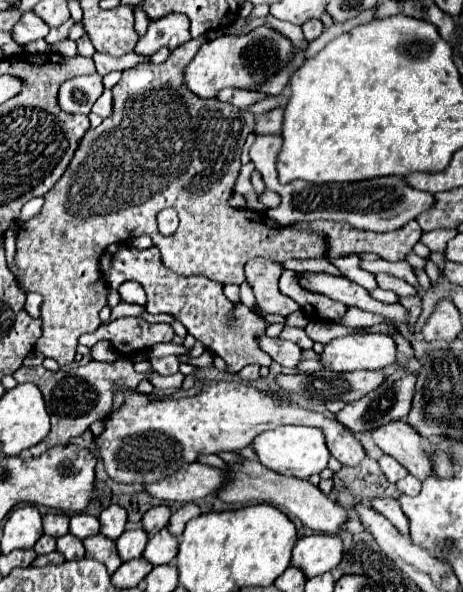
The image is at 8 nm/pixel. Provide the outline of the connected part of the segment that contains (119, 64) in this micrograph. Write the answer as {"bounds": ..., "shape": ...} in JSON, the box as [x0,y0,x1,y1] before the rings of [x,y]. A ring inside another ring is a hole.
{"bounds":[92,53,130,77],"shape":[[[94,53],[92,59],[94,60],[96,71],[102,77],[110,71],[124,71],[130,65],[130,55],[124,55],[124,57],[112,57],[112,55],[102,55],[102,53]]]}

